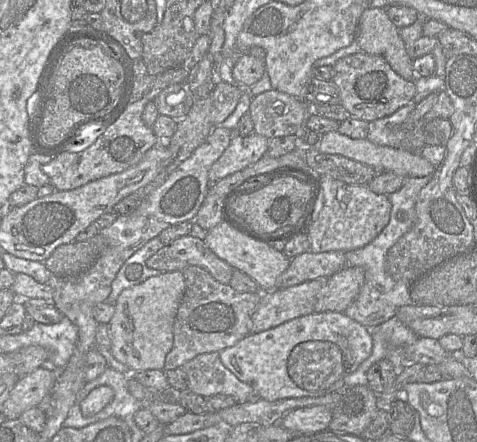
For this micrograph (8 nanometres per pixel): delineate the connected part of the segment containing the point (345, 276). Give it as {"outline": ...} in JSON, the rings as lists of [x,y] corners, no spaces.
{"outline":[[[358,266],[343,267],[327,279],[316,301],[314,313],[343,312],[358,296],[365,281],[365,271]]]}

